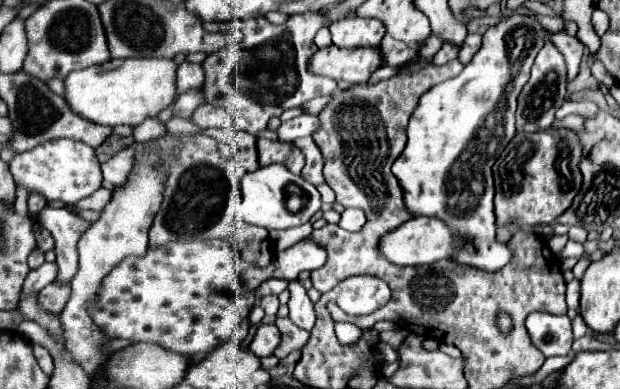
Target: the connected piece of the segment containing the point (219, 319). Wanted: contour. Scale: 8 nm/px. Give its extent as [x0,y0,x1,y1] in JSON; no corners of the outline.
[88,239,258,357]

